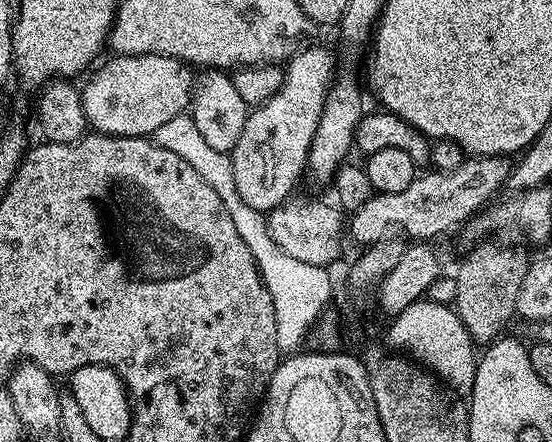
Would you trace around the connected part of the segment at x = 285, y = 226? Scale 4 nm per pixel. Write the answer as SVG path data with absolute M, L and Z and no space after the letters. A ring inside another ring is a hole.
M291 197L269 212L266 224L272 233L272 241L284 249L284 253L304 261L308 265L329 268L330 262L342 251L344 239L344 215L333 202L321 203L318 199Z

